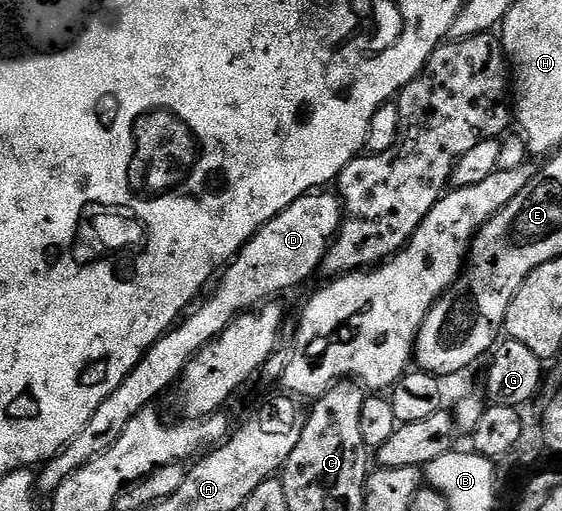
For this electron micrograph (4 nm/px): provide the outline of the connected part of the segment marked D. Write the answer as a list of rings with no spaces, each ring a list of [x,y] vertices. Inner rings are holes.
[[[316,191],[306,193],[297,199],[281,215],[269,219],[269,223],[261,226],[253,236],[244,243],[243,248],[231,258],[229,264],[222,270],[218,278],[219,286],[210,290],[211,298],[203,306],[192,308],[174,327],[167,330],[163,336],[149,347],[149,351],[121,379],[121,387],[93,411],[93,419],[85,423],[81,435],[73,439],[58,455],[51,458],[38,470],[37,489],[40,494],[50,495],[73,475],[85,463],[94,457],[100,457],[117,439],[121,439],[121,431],[133,423],[133,419],[141,411],[152,408],[155,400],[174,386],[182,377],[185,367],[203,350],[210,341],[218,339],[225,327],[233,323],[243,313],[249,313],[260,305],[266,305],[279,299],[282,293],[303,285],[311,276],[320,270],[323,256],[327,253],[331,242],[335,240],[340,225],[343,223],[343,207],[334,192]]]

